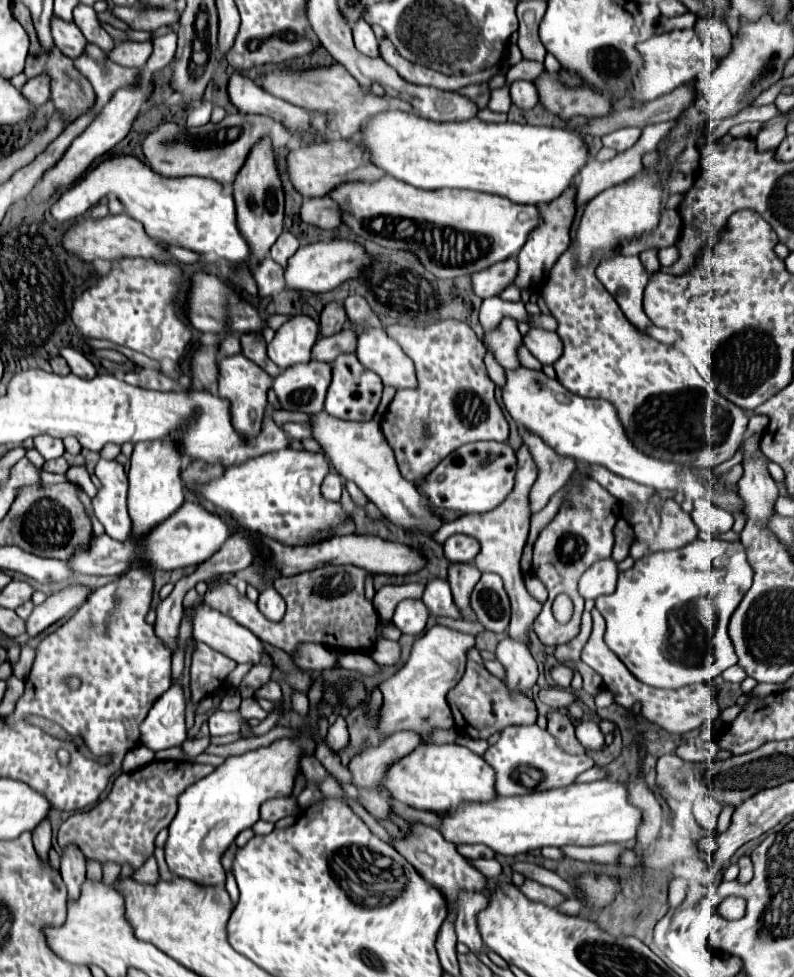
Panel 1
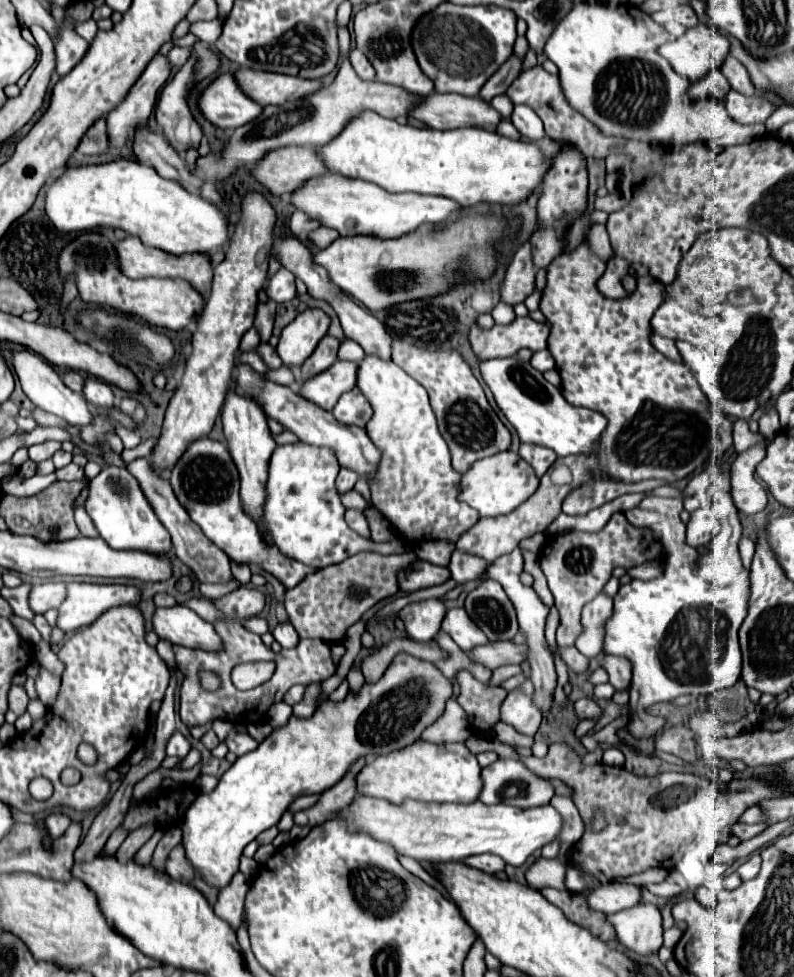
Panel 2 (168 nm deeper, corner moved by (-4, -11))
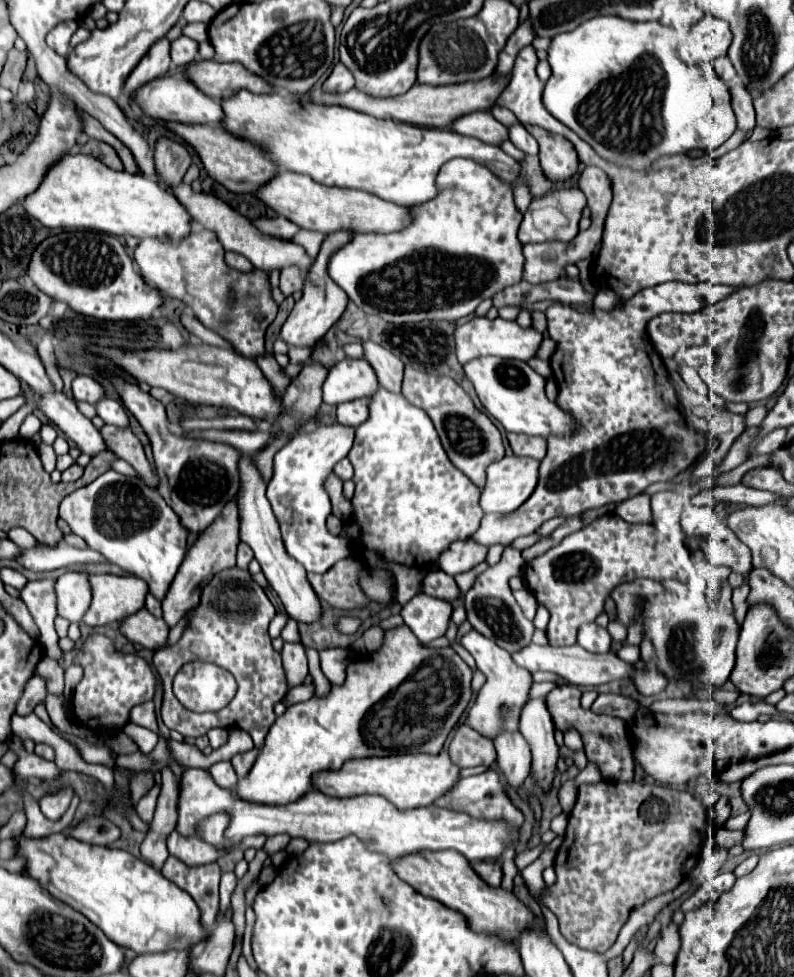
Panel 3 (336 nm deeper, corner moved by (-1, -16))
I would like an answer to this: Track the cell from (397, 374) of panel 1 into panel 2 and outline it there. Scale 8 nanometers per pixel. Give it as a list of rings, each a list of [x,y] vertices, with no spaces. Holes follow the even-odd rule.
[[[366,355],[360,361],[358,387],[374,409],[366,431],[382,451],[382,467],[378,467],[372,503],[408,543],[422,539],[458,541],[462,531],[468,531],[480,517],[472,507],[458,501],[460,473],[450,467],[450,451],[438,431],[426,389],[394,361],[384,361],[376,355]]]

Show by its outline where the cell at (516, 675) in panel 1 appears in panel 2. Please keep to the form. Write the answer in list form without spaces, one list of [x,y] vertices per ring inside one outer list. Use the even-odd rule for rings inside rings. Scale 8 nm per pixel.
[[[520,687],[512,689],[500,709],[502,721],[514,725],[524,735],[534,735],[542,721],[542,711],[534,705],[532,697],[526,695]]]

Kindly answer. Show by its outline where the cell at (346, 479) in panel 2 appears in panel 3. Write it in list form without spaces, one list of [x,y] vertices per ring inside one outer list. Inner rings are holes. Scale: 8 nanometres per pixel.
[[[349,458],[339,460],[339,464],[335,464],[335,472],[339,474],[341,480],[349,480],[349,478],[353,478],[353,466],[351,466]]]

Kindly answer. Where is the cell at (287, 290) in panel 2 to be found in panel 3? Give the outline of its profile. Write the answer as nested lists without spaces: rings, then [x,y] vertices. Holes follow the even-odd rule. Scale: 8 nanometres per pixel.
[[[287,266],[281,272],[281,284],[279,284],[279,288],[283,290],[285,296],[291,296],[295,290],[303,288],[303,280],[305,278],[303,278],[303,274],[301,274],[301,270],[297,266]]]

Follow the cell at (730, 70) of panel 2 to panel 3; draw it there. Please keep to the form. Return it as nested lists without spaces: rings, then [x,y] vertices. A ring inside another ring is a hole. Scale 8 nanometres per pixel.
[[[735,82],[731,86],[731,96],[733,96],[733,112],[737,116],[737,128],[749,134],[755,128],[755,108],[751,94],[739,82]]]

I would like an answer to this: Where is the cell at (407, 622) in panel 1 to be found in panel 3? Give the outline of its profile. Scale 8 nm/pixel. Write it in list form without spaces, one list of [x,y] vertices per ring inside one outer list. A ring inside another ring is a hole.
[[[417,594],[413,596],[401,610],[405,624],[413,630],[413,634],[423,642],[429,644],[435,638],[441,638],[449,626],[453,606],[439,598]]]

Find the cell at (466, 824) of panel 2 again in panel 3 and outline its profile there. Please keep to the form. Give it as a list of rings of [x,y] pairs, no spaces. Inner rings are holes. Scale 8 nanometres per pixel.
[[[187,768],[179,780],[175,830],[187,838],[195,836],[199,822],[211,814],[229,816],[229,826],[225,830],[227,840],[241,840],[255,834],[289,834],[291,838],[303,838],[307,842],[335,842],[353,834],[365,842],[369,850],[381,852],[391,860],[395,860],[395,856],[405,856],[417,850],[455,850],[473,862],[489,856],[501,856],[509,842],[519,840],[519,834],[505,822],[475,820],[463,812],[453,812],[437,806],[399,810],[383,796],[369,794],[331,798],[319,790],[309,790],[303,794],[303,798],[289,804],[257,804],[239,798],[235,788],[221,788],[215,784],[207,770]]]

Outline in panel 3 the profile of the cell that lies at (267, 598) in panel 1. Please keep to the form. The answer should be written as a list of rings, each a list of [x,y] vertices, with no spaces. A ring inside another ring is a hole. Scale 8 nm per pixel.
[[[285,642],[281,654],[283,654],[283,668],[287,674],[289,688],[301,686],[307,678],[307,656],[305,656],[303,646]]]

